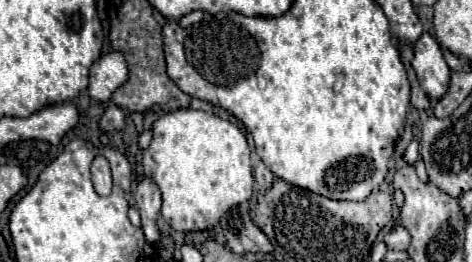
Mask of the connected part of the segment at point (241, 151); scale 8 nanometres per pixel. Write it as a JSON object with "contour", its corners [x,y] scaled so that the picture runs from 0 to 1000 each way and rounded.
{"contour":[[[379,416],[337,447],[324,469],[324,538],[311,576],[303,576],[303,653],[320,676],[341,744],[345,744],[345,836],[375,882],[426,882],[447,874],[464,851],[464,828],[511,775],[523,775],[536,744],[536,645],[532,645],[532,569],[515,515],[515,500],[451,431],[413,424],[413,416]]]}

